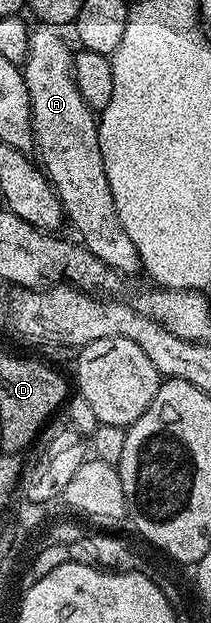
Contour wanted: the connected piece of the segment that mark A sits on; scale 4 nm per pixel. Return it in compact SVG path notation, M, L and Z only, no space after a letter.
M37 25L32 30L30 36L30 48L28 49L28 61L23 63L22 73L24 83L26 84L26 92L30 96L30 108L32 109L32 140L34 143L35 153L40 153L38 157L39 165L42 167L45 174L48 175L48 180L52 184L53 190L60 198L60 202L64 206L64 217L76 229L75 237L79 239L86 249L94 256L98 256L98 260L105 262L110 270L115 270L121 276L127 274L140 274L142 267L140 257L138 256L138 248L134 248L134 240L130 240L130 235L126 233L126 228L122 228L122 220L118 220L118 208L114 208L114 192L110 192L110 180L106 180L106 164L102 164L102 148L98 148L98 118L91 108L86 104L86 100L82 100L82 92L78 92L78 84L74 80L74 68L72 67L72 59L74 57L73 47L68 47L64 43L64 38L61 31L57 27L51 25Z

